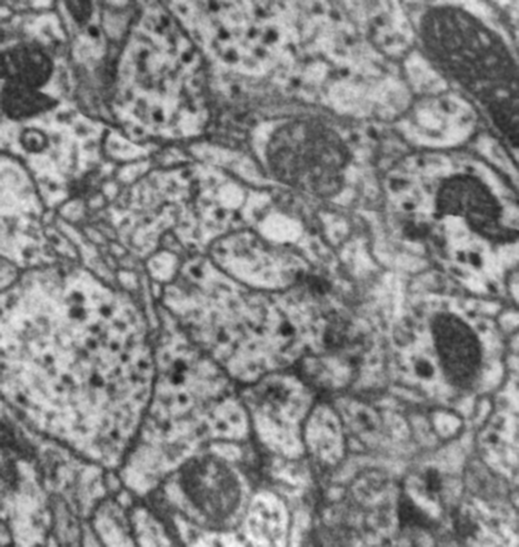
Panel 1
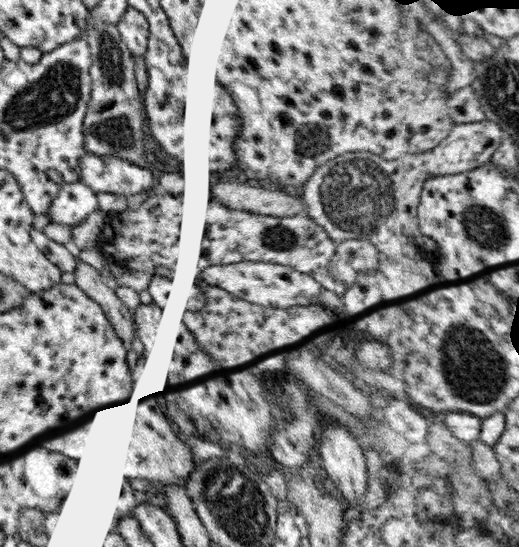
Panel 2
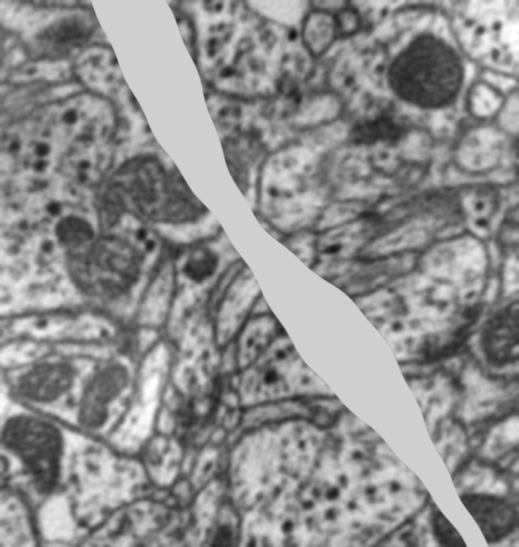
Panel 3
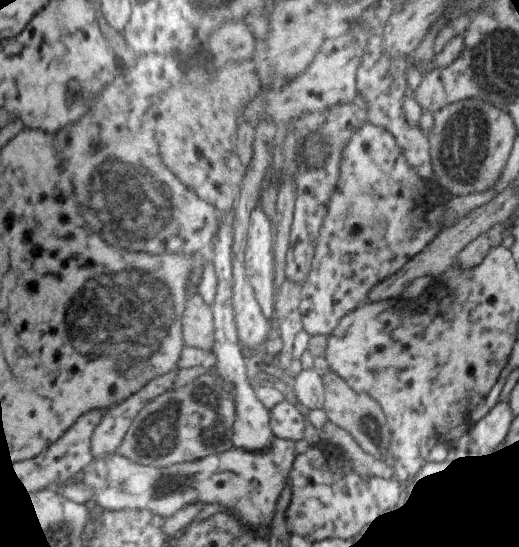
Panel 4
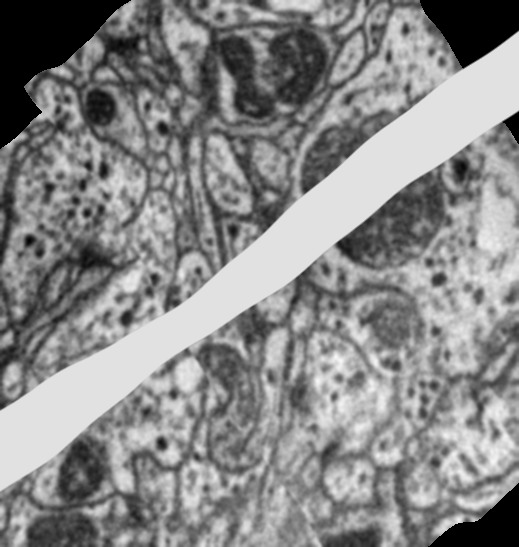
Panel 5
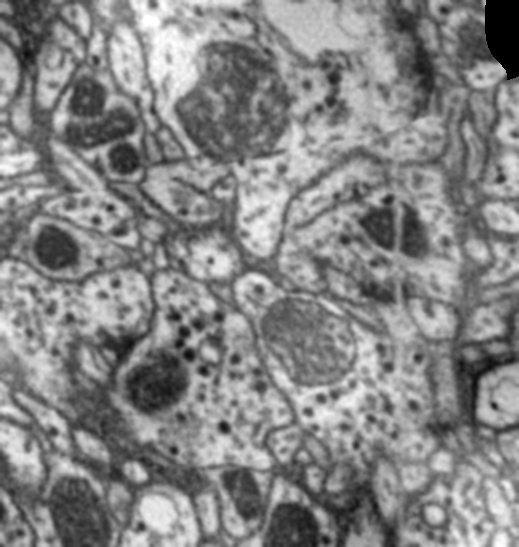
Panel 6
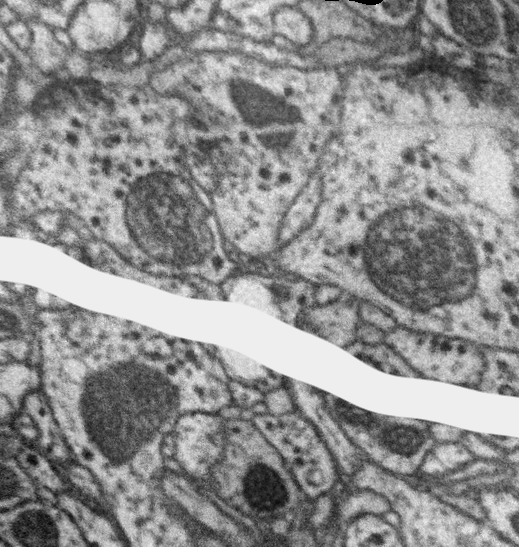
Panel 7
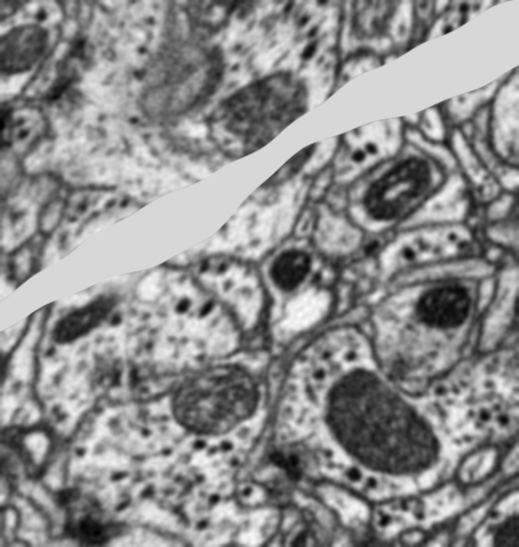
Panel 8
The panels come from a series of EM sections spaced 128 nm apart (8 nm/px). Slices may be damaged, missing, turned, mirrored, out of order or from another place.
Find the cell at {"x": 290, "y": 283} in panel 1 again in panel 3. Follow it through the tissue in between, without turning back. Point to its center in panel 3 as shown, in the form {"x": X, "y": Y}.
{"x": 244, "y": 291}

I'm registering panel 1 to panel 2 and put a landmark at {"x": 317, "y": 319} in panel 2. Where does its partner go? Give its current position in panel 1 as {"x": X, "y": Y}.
{"x": 307, "y": 302}

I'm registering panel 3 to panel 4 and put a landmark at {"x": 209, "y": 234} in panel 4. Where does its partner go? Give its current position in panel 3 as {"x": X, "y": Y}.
{"x": 214, "y": 245}

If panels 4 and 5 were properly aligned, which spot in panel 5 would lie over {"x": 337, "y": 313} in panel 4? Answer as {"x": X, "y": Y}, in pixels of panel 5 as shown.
{"x": 142, "y": 209}

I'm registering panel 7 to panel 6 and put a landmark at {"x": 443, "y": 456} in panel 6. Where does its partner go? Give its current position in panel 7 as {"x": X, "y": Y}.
{"x": 50, "y": 90}

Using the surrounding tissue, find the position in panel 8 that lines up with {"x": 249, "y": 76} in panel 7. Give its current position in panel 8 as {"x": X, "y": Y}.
{"x": 75, "y": 313}

